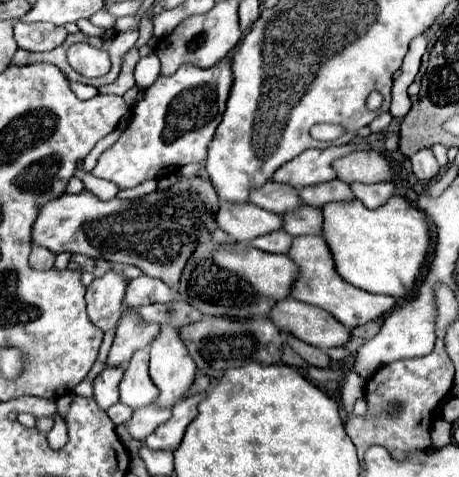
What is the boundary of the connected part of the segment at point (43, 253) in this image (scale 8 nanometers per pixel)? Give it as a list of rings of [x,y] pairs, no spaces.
[[[32,247],[32,253],[30,253],[30,267],[32,269],[52,269],[54,265],[54,253],[50,253],[48,249],[44,247]]]

